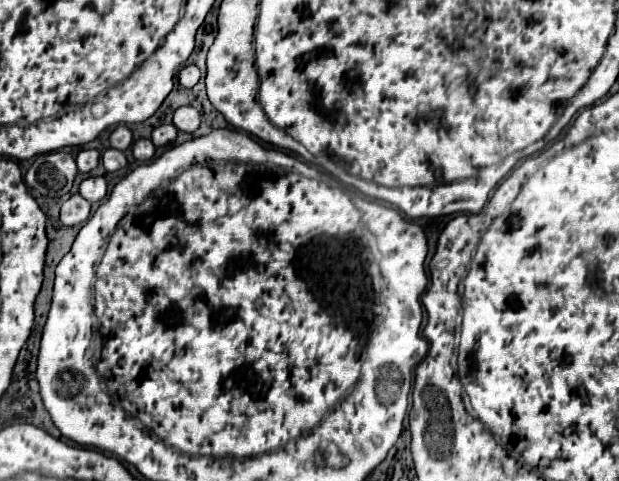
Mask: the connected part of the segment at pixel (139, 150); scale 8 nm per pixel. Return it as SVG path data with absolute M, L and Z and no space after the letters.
M138 139L134 143L134 159L150 161L154 157L154 153L156 153L156 147L154 147L154 143L150 139Z

